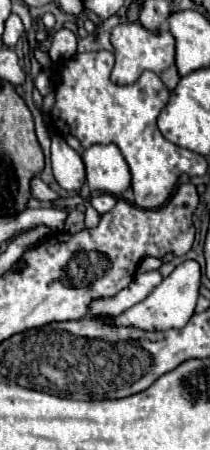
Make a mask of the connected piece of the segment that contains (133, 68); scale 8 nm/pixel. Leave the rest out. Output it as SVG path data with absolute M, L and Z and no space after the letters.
M125 23L125 25L117 25L113 29L111 43L115 47L115 67L111 71L111 81L113 83L131 85L139 79L139 75L143 71L153 71L167 85L169 91L173 91L177 87L181 77L175 69L175 39L169 31L151 33L139 23Z

